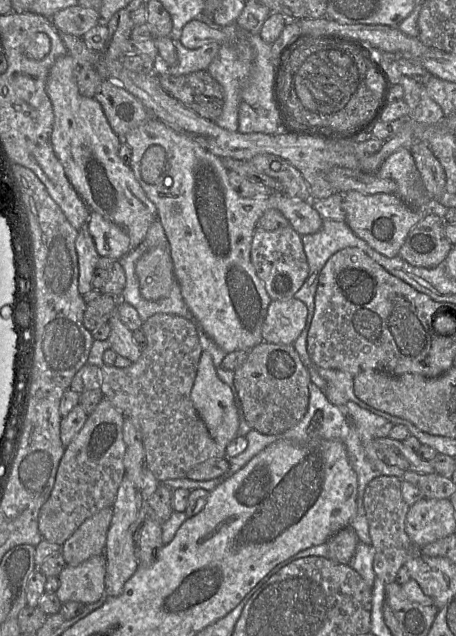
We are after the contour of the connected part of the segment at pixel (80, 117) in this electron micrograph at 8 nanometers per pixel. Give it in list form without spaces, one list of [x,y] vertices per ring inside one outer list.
[[[66,54],[55,61],[47,77],[46,92],[54,112],[52,147],[68,181],[90,211],[124,228],[132,250],[141,244],[157,218],[156,207],[136,181],[131,168],[119,158],[121,139],[110,126],[101,104],[94,97],[79,93],[76,82],[78,67],[75,59]]]

